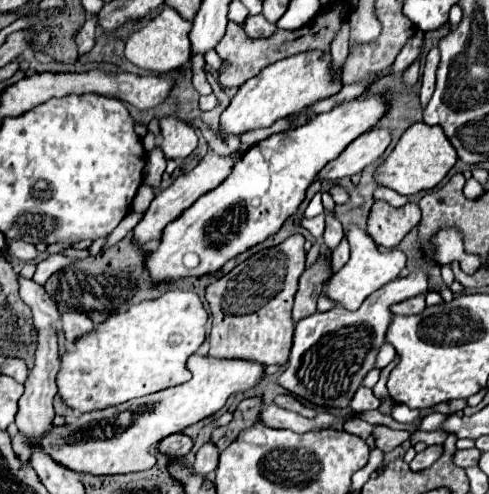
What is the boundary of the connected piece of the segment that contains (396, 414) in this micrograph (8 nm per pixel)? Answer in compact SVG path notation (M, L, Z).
M395 403L393 409L391 409L391 417L393 417L395 421L399 421L399 423L413 423L413 421L419 417L419 411L409 409L407 405Z

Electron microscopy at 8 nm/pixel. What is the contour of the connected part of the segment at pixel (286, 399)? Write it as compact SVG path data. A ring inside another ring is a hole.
M279 395L279 397L275 397L275 403L277 403L277 407L283 407L283 409L287 409L287 411L295 411L295 413L299 413L299 415L303 415L303 417L309 417L309 419L313 419L313 417L317 415L315 409L301 405L301 403L299 403L295 397L291 397L291 395Z

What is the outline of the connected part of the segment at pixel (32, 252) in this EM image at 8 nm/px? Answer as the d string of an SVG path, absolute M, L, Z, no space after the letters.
M9 241L9 253L13 257L17 257L19 261L33 261L39 255L37 249L31 243L25 243L25 241Z

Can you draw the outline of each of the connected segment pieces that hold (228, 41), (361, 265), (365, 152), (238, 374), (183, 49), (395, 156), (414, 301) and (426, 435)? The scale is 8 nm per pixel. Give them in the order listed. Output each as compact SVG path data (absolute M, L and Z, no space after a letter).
M337 1L337 3L331 5L331 9L327 9L321 15L317 15L309 25L305 25L305 27L301 27L297 31L279 29L269 39L251 39L251 37L247 37L243 27L239 27L233 21L229 21L225 35L223 35L223 38L215 48L217 55L227 63L227 71L219 71L221 87L241 87L247 79L255 77L263 67L279 61L279 59L291 57L295 53L303 53L307 49L329 49L329 45L331 45L331 41L335 37L335 31L339 29L341 19L345 19L347 13L349 13L347 5Z
M349 225L345 229L345 237L351 245L351 257L349 261L337 271L331 275L329 283L327 283L327 289L325 289L325 295L335 301L335 305L347 309L347 311L355 311L359 309L359 305L377 289L381 289L385 283L393 281L399 277L399 271L405 267L405 253L401 253L399 249L389 249L389 251L381 251L373 241L371 237L359 229L357 225Z
M383 127L371 129L361 137L357 137L353 143L349 143L347 149L335 161L327 163L319 173L319 177L329 181L351 177L363 171L367 165L375 163L385 153L389 143L391 143L391 129Z
M197 353L187 359L187 369L193 373L193 377L183 385L163 389L143 399L131 399L103 411L83 413L77 421L65 423L63 427L53 427L37 441L29 441L21 431L17 431L17 435L13 437L13 451L19 461L27 465L33 453L31 449L41 447L41 451L51 455L55 463L61 463L75 473L117 475L145 471L151 469L157 461L155 456L147 454L151 445L173 433L181 433L185 427L217 413L233 393L247 391L263 377L261 363L239 359L213 359L201 357Z
M165 7L157 17L153 17L141 29L137 29L135 33L131 33L127 37L125 57L133 65L137 65L145 71L153 71L153 73L177 71L191 59L191 43L189 43L189 37L187 37L189 31L191 31L191 21L177 15L171 7Z
M415 123L403 133L395 149L389 153L389 157L377 167L373 179L377 185L389 187L399 195L413 195L439 185L443 177L449 173L449 169L455 165L455 161L457 161L457 153L449 143L449 139L443 135L441 127Z
M417 295L411 299L405 299L403 303L397 303L395 307L391 307L393 315L417 315L425 309L425 295Z
M438 430L433 432L421 432L417 431L413 433L410 437L411 445L414 446L418 442L424 442L427 446L442 444L447 438L447 433Z

